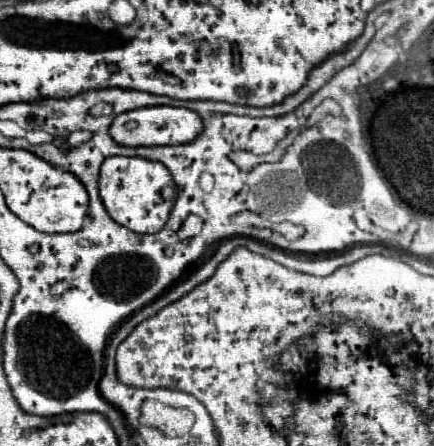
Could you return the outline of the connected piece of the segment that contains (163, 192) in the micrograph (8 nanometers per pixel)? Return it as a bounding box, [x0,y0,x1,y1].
[99,155,176,233]

